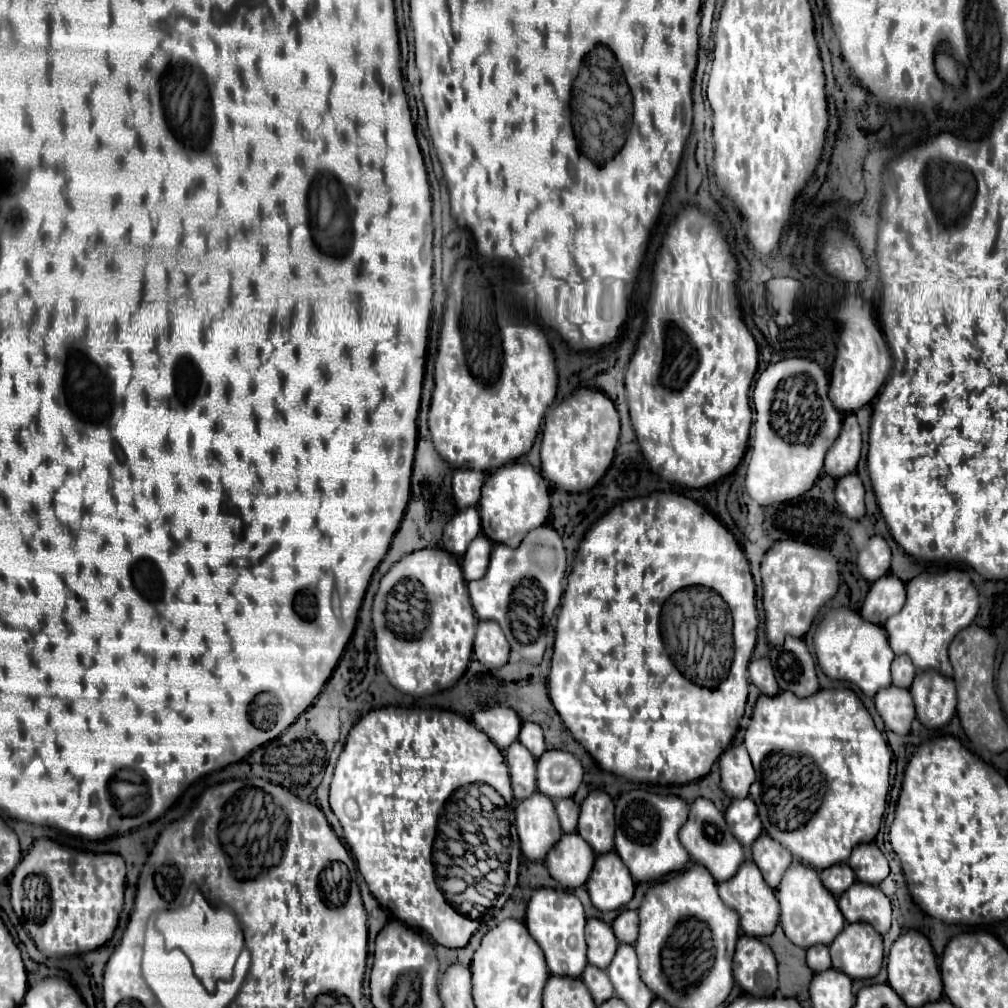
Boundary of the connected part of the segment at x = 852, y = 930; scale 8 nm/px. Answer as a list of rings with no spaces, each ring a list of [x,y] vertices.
[[[868,922],[846,924],[844,930],[836,936],[836,940],[830,944],[830,956],[832,956],[832,968],[842,970],[850,978],[872,978],[880,972],[884,958],[882,936]]]

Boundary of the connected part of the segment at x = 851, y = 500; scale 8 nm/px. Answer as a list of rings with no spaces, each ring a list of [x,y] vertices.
[[[854,472],[836,480],[834,496],[836,496],[838,508],[848,518],[858,520],[864,516],[864,486]]]

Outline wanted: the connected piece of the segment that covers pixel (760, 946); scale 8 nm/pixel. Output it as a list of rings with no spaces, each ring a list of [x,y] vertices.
[[[740,936],[734,954],[734,978],[750,996],[774,996],[778,988],[778,974],[770,946],[754,936]]]

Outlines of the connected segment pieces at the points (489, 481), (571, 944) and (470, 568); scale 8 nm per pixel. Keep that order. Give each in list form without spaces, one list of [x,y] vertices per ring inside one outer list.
[[[510,462],[486,476],[478,510],[482,518],[482,530],[492,542],[518,548],[526,532],[542,526],[550,514],[548,482],[528,462]]]
[[[538,888],[534,890],[528,908],[526,908],[526,928],[538,946],[544,950],[548,968],[552,974],[562,974],[578,978],[588,964],[586,960],[586,938],[584,938],[584,908],[578,896],[570,890]]]
[[[478,534],[474,538],[474,542],[470,542],[470,546],[462,558],[462,572],[468,582],[474,578],[482,578],[482,574],[486,572],[486,566],[490,562],[490,550],[492,550],[492,542],[484,534]]]

